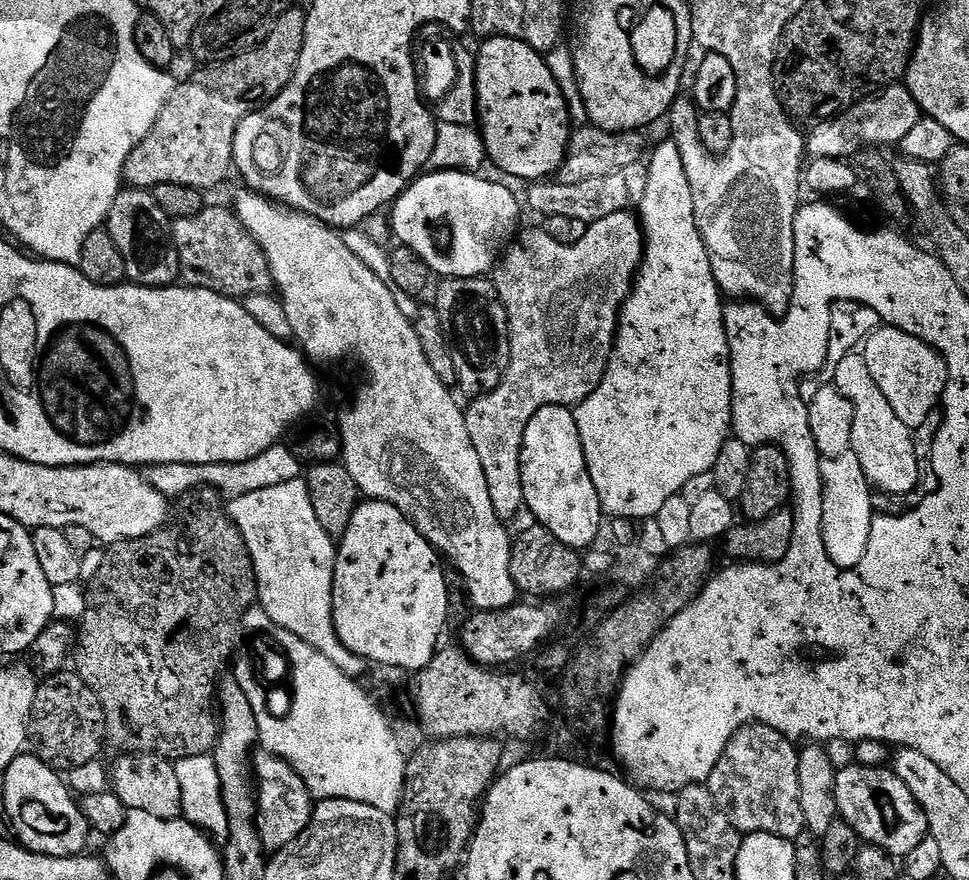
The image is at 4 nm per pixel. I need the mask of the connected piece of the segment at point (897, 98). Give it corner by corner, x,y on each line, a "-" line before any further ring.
888,85
856,106
848,108
827,124
815,127
818,129
807,137
806,150
813,159
828,157
848,160
865,146
886,148
888,144
899,145
921,119
920,107
907,85

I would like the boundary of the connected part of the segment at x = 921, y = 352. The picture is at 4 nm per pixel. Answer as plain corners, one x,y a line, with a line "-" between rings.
892,325
872,330
862,344
862,355
868,372
898,419
911,430
918,430
943,399
945,386
948,384
948,365
943,356
924,340
914,338

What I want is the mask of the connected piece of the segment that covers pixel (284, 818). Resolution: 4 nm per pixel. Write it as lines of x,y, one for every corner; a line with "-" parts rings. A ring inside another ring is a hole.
260,750
255,753
254,780
257,785
260,783
262,791
268,792
264,797
259,797
258,800
258,820
260,823
258,831
263,837
265,845
267,845
269,849
279,850
283,848
285,844
299,838
299,836
308,828
309,824
312,823
314,798
310,794
310,790
306,786
306,782
302,782
300,780
296,771
294,771
287,762
280,759
278,756
272,755
272,753
267,750

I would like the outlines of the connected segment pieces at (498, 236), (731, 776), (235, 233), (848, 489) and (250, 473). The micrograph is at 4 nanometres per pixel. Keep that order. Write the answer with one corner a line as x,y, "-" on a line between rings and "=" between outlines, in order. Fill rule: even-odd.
429,171
427,174
421,174
409,184
407,190
397,198
396,203
391,205
390,213
390,232
393,237
400,239
399,243
403,247
409,248
418,258
426,262
429,273
440,275
440,278
451,278
453,280
474,280
484,278
495,269
502,253
507,249
510,241
517,235
518,227
516,223
520,220
520,204
516,201
516,196
504,184
495,184
492,180
483,180
482,175
473,174
471,171
=
746,724
730,738
726,750
722,750
722,758
718,758
718,766
714,766
706,783
718,806
741,834
765,832
790,841
805,835
806,827
799,796
799,756
797,745
793,741
765,724
=
205,207
196,217
175,221
172,238
180,255
180,273
185,285
233,298
267,293
273,287
266,254
260,249
259,242
245,230
235,211
=
852,451
838,458
821,459
820,469
824,480
823,538
826,550
840,569
854,569
869,548
870,530
876,517
873,489
864,476
858,456
=
279,444
267,448
258,457
248,459
244,463
217,461
153,465
149,469
148,479
160,493
169,498
175,498
175,496
182,498
202,487
209,487
217,491
223,499
233,500
242,497
243,494
254,493
255,490
281,485
282,482
297,480
301,477
301,461
292,450
289,451
285,446

